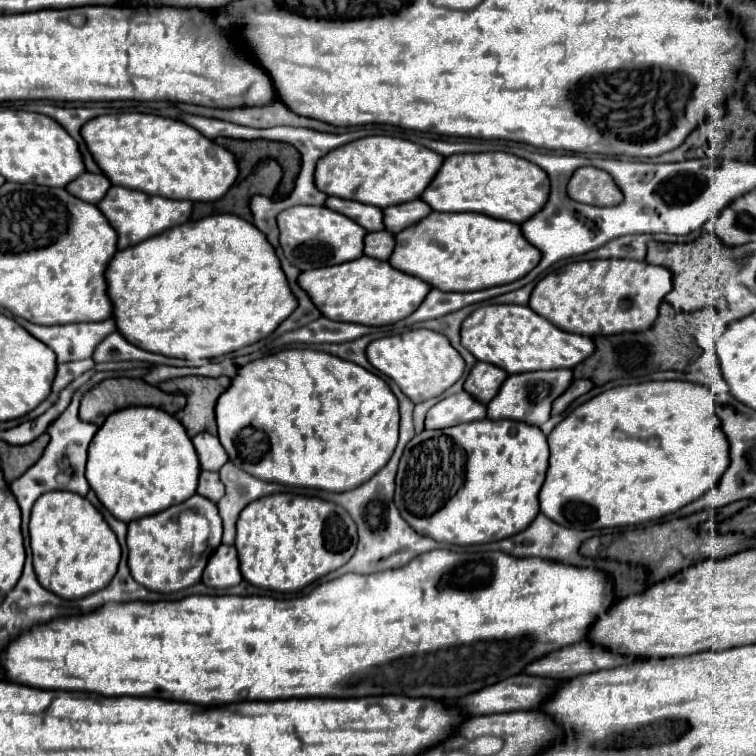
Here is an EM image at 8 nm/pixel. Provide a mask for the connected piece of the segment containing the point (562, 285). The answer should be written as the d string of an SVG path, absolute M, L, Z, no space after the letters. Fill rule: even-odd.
M581 260L563 266L557 272L549 272L537 282L531 292L529 306L557 328L583 336L613 336L623 332L649 330L657 318L657 308L667 292L671 292L671 272L663 266L653 266L635 260Z

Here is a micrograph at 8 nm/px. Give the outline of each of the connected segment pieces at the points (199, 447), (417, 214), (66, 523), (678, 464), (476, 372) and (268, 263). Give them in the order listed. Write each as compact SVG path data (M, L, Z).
M201 432L193 438L193 446L197 450L199 456L199 464L203 470L213 470L217 472L225 462L227 462L227 454L219 442L217 436L209 434L209 432Z
M413 200L413 202L405 202L405 204L397 204L391 208L385 208L385 226L401 226L401 228L387 228L393 234L399 234L401 230L417 224L419 220L423 220L427 214L431 214L431 206L427 206L427 202L423 200Z
M75 492L43 494L33 506L29 536L39 584L63 600L79 600L103 590L117 572L121 548L113 530L93 504Z
M667 380L667 382L641 382L631 386L617 386L611 390L605 390L603 394L591 398L589 402L577 406L563 422L559 422L551 434L547 436L549 442L549 470L546 472L545 484L539 494L541 512L551 518L553 522L559 522L561 526L575 528L575 530L599 530L599 528L611 528L611 526L631 526L641 524L649 520L657 520L661 516L667 516L693 500L701 498L707 490L711 490L723 476L723 472L729 466L729 442L721 430L719 416L715 414L715 402L707 386L681 382L681 380Z
M477 362L465 380L465 392L475 396L483 404L489 404L493 396L499 392L499 386L503 384L505 378L507 378L507 372L499 370L499 366Z
M235 214L191 220L147 242L139 242L139 246L119 250L109 262L105 278L113 302L113 318L123 338L143 350L171 358L201 360L225 356L267 338L297 308L297 298L289 288L275 248L255 224Z

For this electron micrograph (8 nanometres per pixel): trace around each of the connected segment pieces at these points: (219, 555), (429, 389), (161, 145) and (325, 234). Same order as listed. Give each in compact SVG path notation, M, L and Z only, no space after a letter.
M221 544L215 554L209 558L203 572L203 584L209 588L231 588L243 580L239 572L235 546Z
M425 328L411 330L399 336L373 340L367 346L367 360L381 374L389 376L401 388L401 392L415 404L441 396L447 388L451 388L463 376L463 370L465 370L463 358L449 344L447 336L433 330L425 330Z
M141 112L107 114L89 120L81 128L81 134L95 162L113 184L143 190L145 194L215 202L227 194L239 176L235 156L229 150L211 142L181 120Z
M293 206L277 216L279 242L285 258L299 270L311 270L331 264L343 264L363 256L367 230L351 218L329 210L327 206Z

